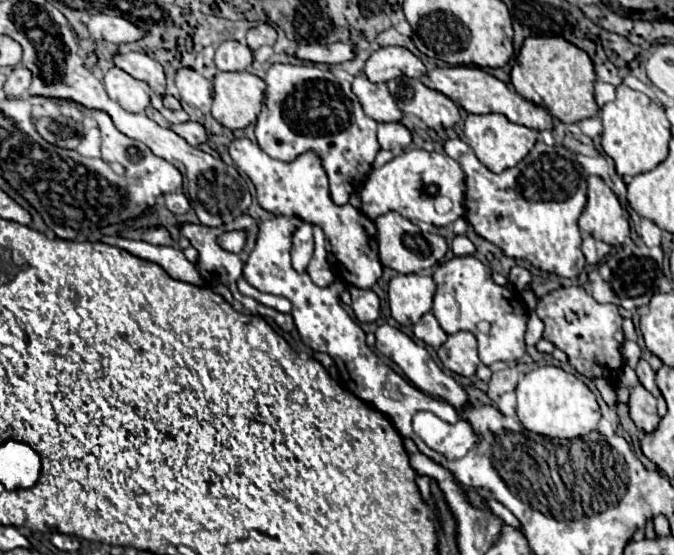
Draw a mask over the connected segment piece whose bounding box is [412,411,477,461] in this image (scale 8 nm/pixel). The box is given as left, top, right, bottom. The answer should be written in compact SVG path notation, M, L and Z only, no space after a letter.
M421 411L412 419L414 432L425 441L427 447L445 455L447 459L461 459L473 445L475 435L469 423L448 424L433 413Z

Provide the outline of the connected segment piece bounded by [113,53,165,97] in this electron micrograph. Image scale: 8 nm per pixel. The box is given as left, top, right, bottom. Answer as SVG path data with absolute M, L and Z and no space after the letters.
M119 53L113 57L113 63L127 71L131 77L145 81L159 97L165 95L165 75L163 75L163 67L153 61L151 57L147 57L145 53Z

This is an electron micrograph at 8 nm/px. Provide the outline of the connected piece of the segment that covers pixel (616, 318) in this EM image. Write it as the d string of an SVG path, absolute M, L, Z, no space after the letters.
M561 287L547 295L541 295L535 309L537 317L543 321L543 339L551 341L557 349L567 355L571 367L587 379L607 379L615 381L619 369L623 367L621 345L625 341L621 331L621 315L617 305L601 305L583 287Z

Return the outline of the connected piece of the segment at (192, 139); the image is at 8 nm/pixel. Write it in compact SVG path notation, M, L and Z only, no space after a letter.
M187 121L187 123L179 123L179 125L171 125L171 129L183 137L189 145L193 147L199 147L201 143L207 141L207 133L205 133L205 127L201 123L195 123L195 121Z

